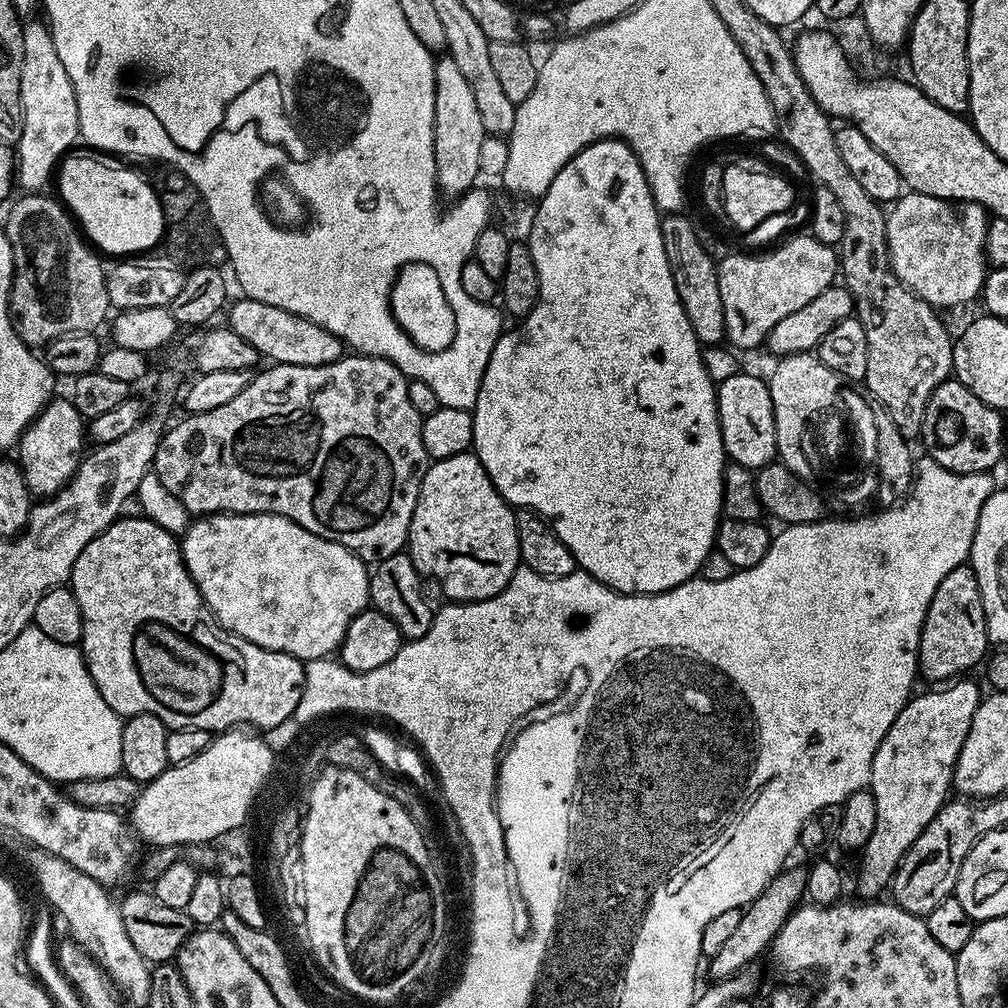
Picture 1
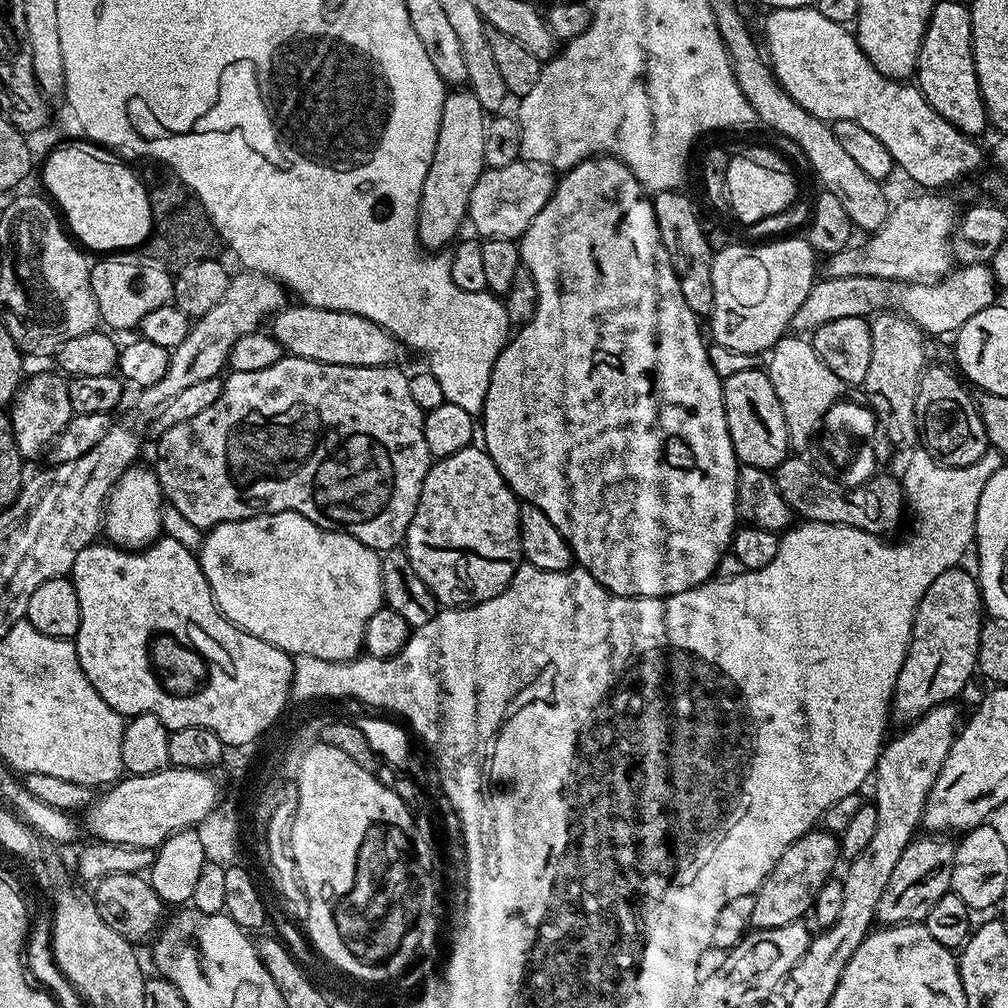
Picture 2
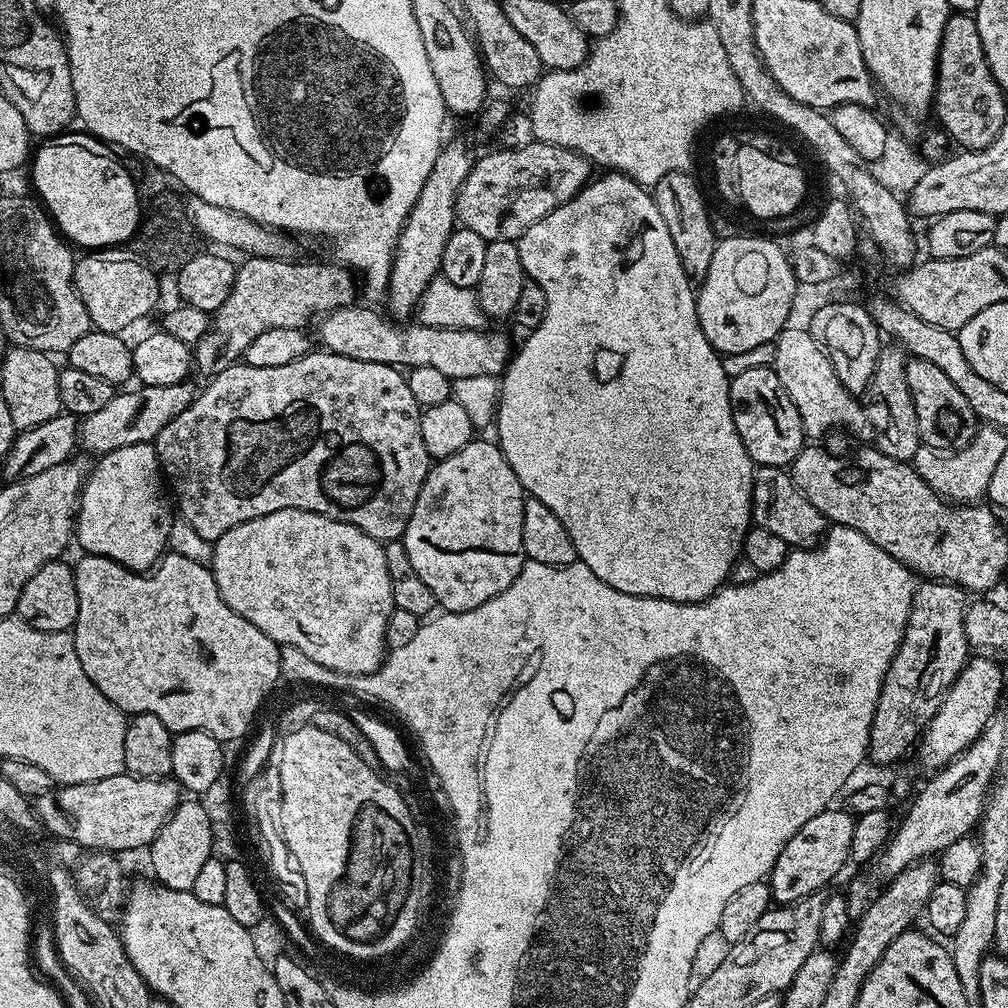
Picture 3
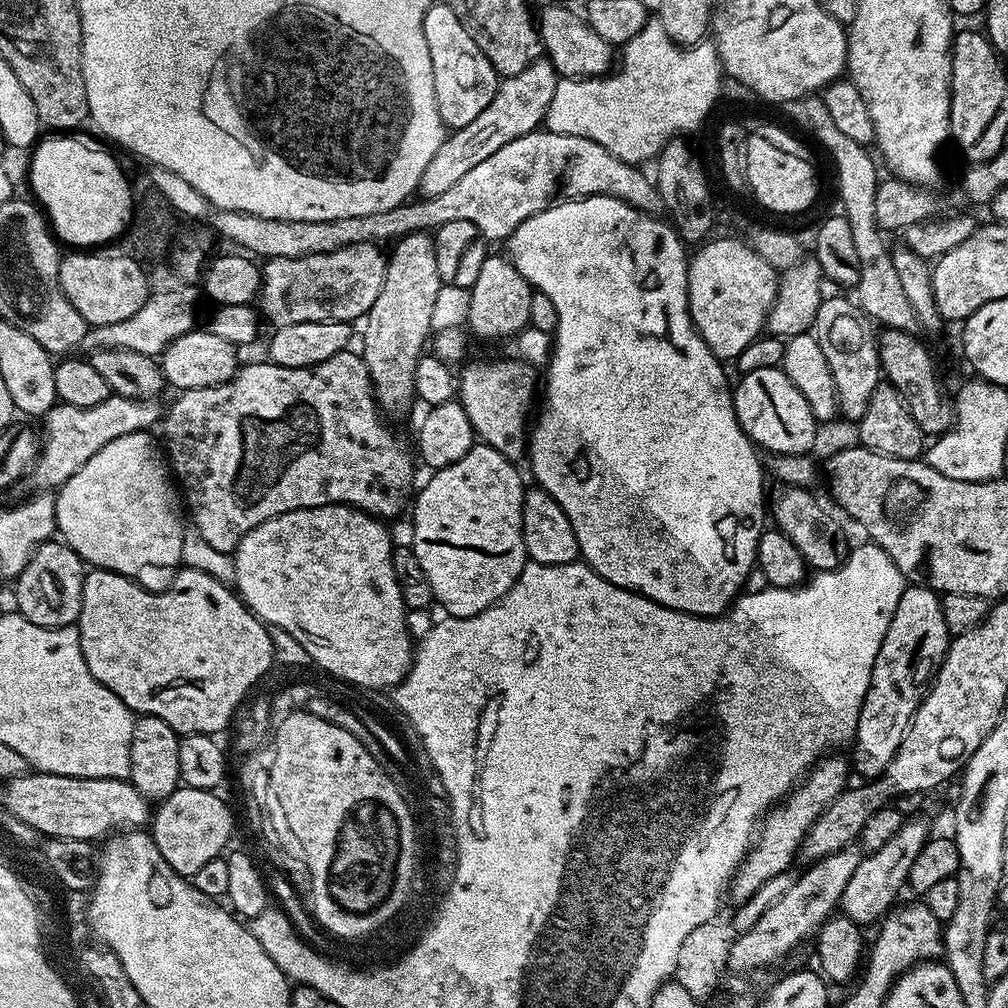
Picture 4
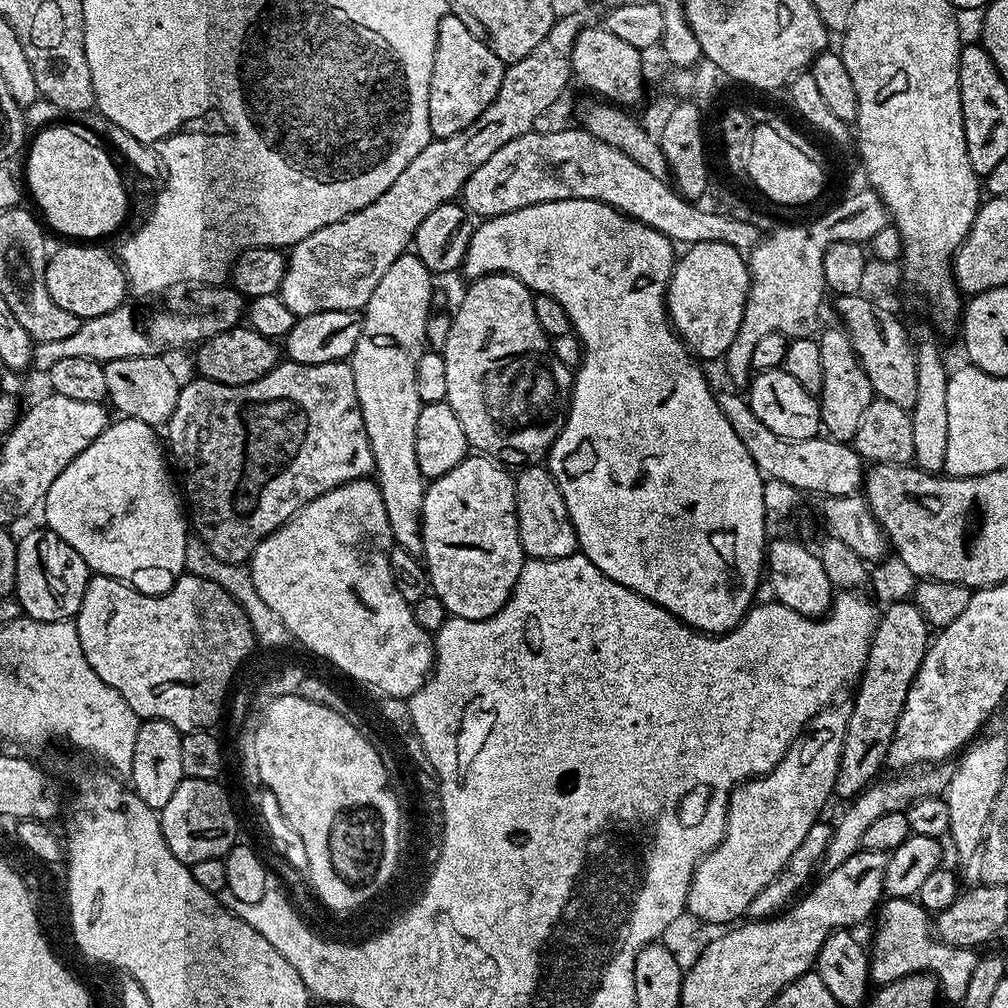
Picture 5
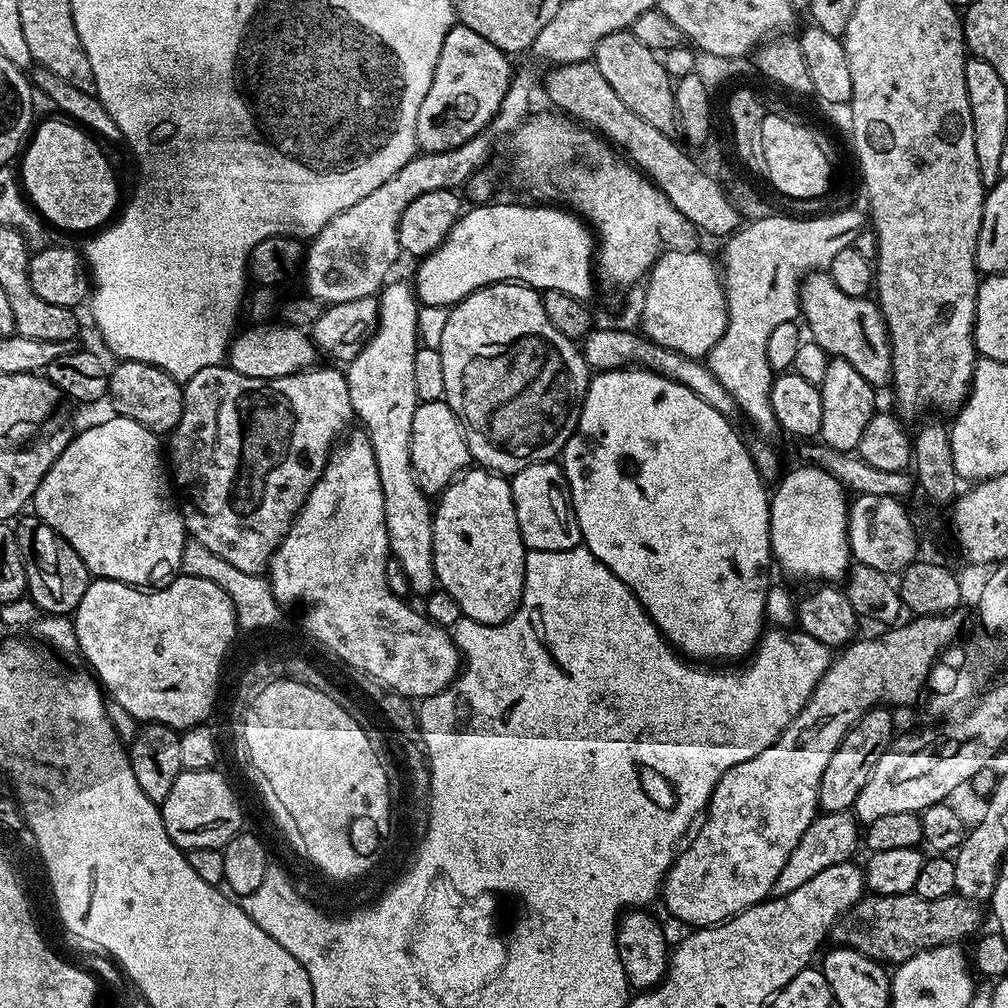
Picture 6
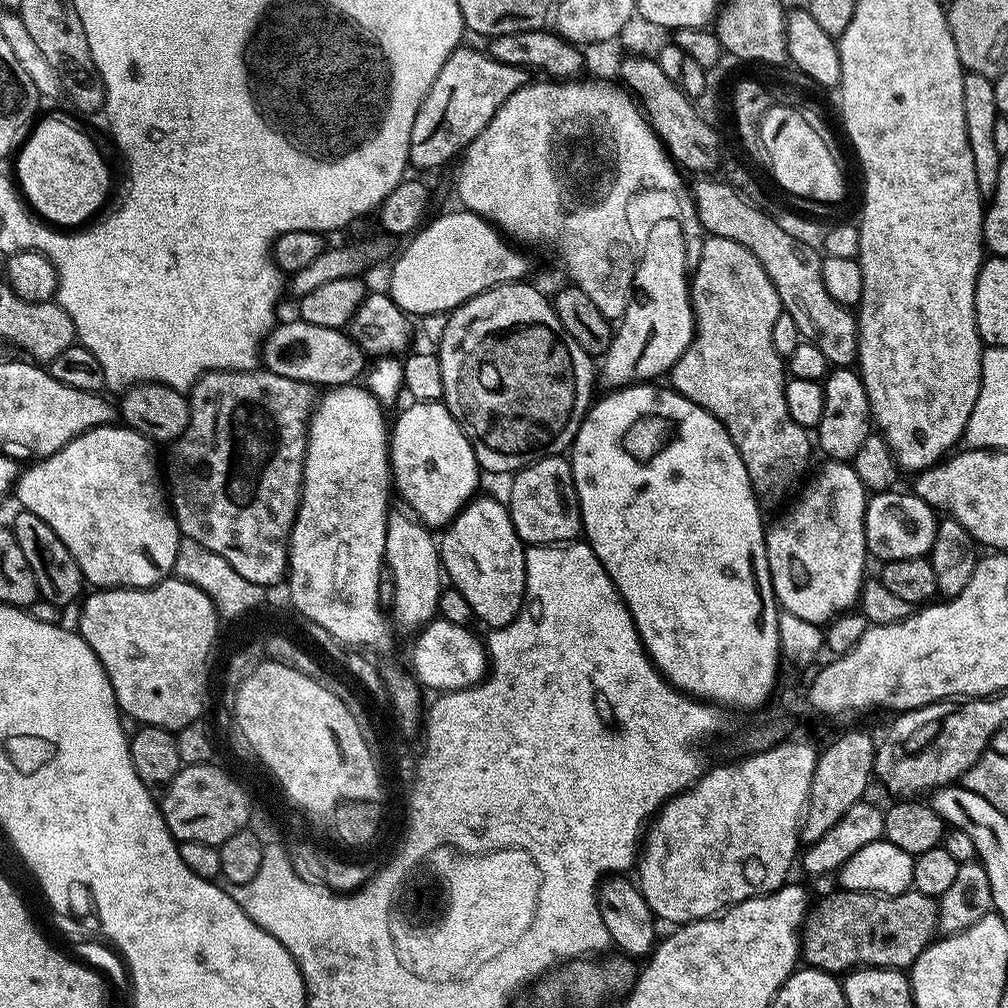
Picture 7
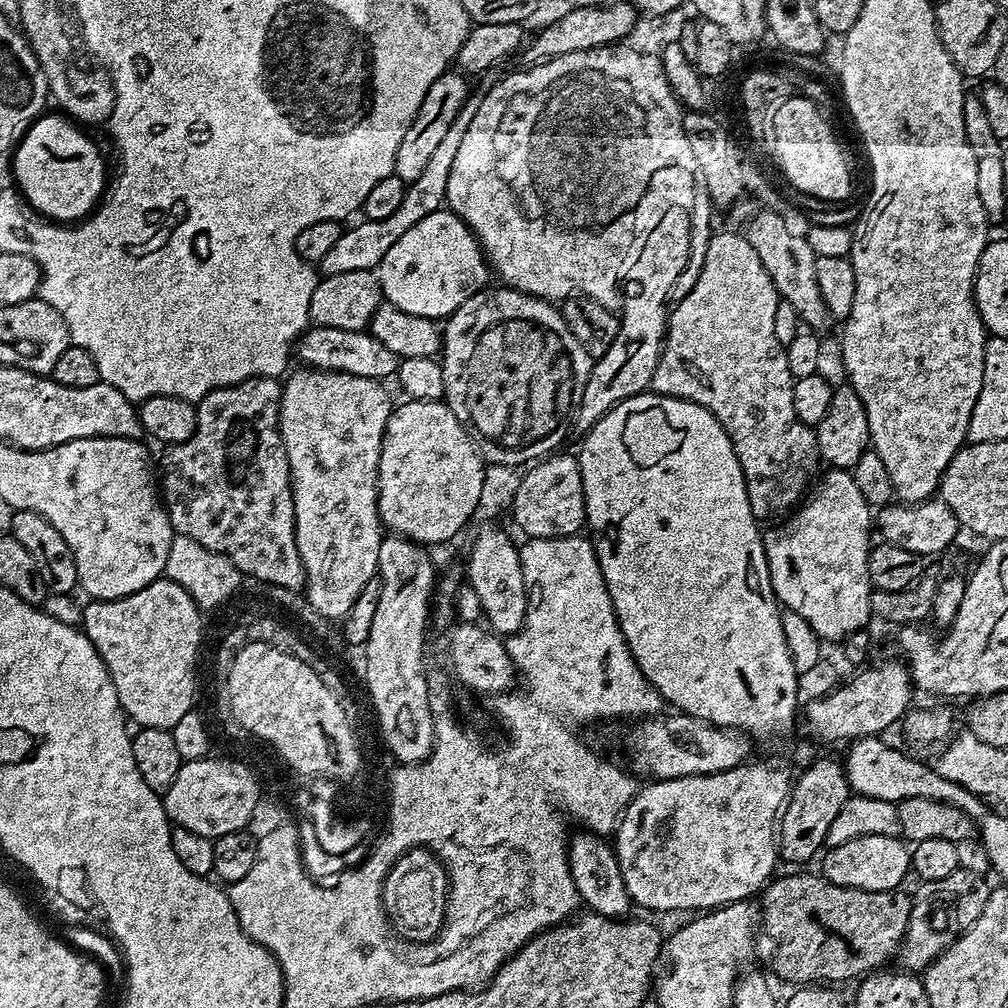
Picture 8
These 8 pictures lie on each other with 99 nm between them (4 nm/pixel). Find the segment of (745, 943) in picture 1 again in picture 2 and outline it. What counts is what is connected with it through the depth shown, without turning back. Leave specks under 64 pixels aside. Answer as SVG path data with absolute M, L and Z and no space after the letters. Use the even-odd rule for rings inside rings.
M813 830L802 834L790 846L786 854L778 858L774 870L762 881L759 890L754 893L754 914L752 928L774 930L778 926L790 926L795 920L803 921L812 911L812 903L828 880L833 879L836 860L841 859L837 837L831 832Z

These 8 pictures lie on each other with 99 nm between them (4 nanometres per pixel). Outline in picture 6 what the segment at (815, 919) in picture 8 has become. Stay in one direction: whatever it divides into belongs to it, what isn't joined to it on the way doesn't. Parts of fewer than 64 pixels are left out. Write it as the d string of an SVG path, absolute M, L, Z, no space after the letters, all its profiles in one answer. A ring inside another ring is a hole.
M868 894L833 924L830 936L831 939L836 939L833 941L837 945L853 948L869 956L871 960L895 966L927 948L964 942L967 936L975 937L981 931L980 908L981 905L977 901L955 894L937 900L927 900L915 894Z

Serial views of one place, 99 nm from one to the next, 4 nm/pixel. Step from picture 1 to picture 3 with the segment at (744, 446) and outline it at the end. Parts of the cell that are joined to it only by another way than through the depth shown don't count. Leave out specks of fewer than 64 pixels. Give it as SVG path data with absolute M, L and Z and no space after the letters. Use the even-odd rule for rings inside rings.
M771 367L746 370L746 374L731 377L728 389L734 426L753 465L788 468L793 458L806 446L806 437L798 406L790 402L790 394L786 394L782 382L778 382L778 373L773 372Z

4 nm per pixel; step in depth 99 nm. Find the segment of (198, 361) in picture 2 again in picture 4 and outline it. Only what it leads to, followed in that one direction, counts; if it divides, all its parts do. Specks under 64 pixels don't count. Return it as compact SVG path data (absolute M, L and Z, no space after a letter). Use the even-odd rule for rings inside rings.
M376 242L342 246L342 250L330 250L326 254L306 254L294 258L274 258L262 268L262 283L258 297L258 308L263 319L272 323L273 329L294 326L294 322L356 322L367 317L368 311L378 299L378 290L386 278L388 261L380 253L381 245Z

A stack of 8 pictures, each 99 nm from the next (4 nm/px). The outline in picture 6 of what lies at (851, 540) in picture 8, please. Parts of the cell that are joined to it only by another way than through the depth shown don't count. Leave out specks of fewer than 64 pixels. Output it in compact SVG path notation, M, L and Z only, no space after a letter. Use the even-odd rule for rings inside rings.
M804 462L793 472L785 471L779 477L768 506L768 533L772 543L772 560L780 563L780 568L796 580L816 580L812 582L840 582L845 579L850 567L848 546L849 497L839 476L833 476L827 468L812 462Z

